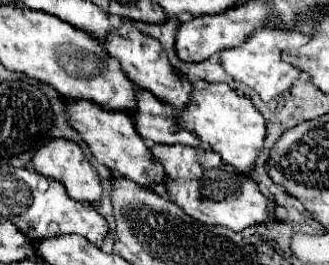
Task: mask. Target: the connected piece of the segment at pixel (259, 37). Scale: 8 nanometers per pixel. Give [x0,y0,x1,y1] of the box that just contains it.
[221,28,311,102]

